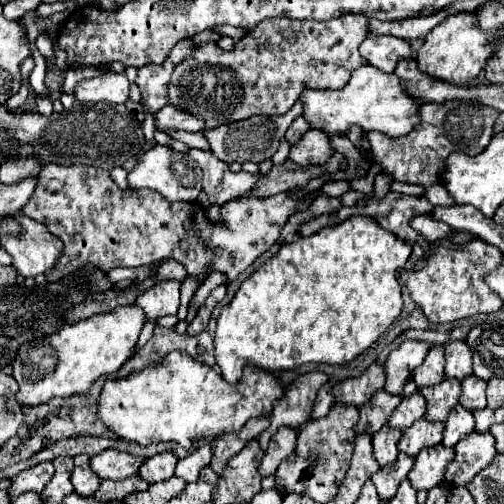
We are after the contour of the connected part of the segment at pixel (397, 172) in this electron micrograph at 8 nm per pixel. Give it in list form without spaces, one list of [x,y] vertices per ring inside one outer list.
[[[452,99],[444,103],[426,103],[420,105],[418,117],[420,123],[410,131],[408,135],[402,137],[390,137],[382,135],[378,131],[366,133],[368,143],[370,143],[370,153],[374,155],[372,161],[382,167],[384,173],[394,177],[396,181],[402,183],[412,183],[424,187],[424,197],[432,205],[452,205],[450,195],[446,195],[442,185],[436,185],[438,173],[444,167],[446,157],[452,151],[466,153],[466,155],[478,155],[484,151],[484,147],[492,139],[492,127],[498,117],[498,109],[486,107],[484,103],[478,101],[468,101],[468,99]]]

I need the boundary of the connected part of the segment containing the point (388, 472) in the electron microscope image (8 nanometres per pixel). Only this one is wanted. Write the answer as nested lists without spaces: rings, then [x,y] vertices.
[[[400,453],[394,463],[382,467],[378,473],[372,475],[372,481],[376,485],[380,501],[390,501],[396,495],[396,489],[398,489],[400,481],[406,479],[412,465],[414,465],[414,459],[408,457],[406,453]]]

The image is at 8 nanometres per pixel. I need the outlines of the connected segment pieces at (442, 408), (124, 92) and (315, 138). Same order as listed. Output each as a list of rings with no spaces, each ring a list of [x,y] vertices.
[[[444,379],[442,383],[426,389],[418,389],[428,403],[426,419],[428,421],[446,421],[446,415],[458,405],[460,397],[460,381],[458,379]]]
[[[106,71],[104,75],[96,77],[96,79],[84,79],[76,85],[74,91],[78,101],[110,101],[110,103],[126,103],[128,99],[128,77],[126,73],[114,73],[114,71]]]
[[[308,129],[306,135],[298,141],[298,145],[292,145],[288,159],[308,167],[308,165],[324,165],[334,155],[334,149],[330,145],[328,135],[324,135],[318,129]]]

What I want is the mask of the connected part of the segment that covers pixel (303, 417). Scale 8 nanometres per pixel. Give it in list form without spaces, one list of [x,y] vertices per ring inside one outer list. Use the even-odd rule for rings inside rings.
[[[314,371],[314,373],[300,375],[292,385],[286,387],[288,389],[286,395],[274,403],[274,411],[270,415],[272,425],[266,431],[262,431],[262,435],[258,435],[258,443],[262,449],[268,447],[272,435],[280,427],[286,425],[290,429],[300,429],[302,423],[310,421],[316,393],[326,381],[328,381],[328,375]]]

